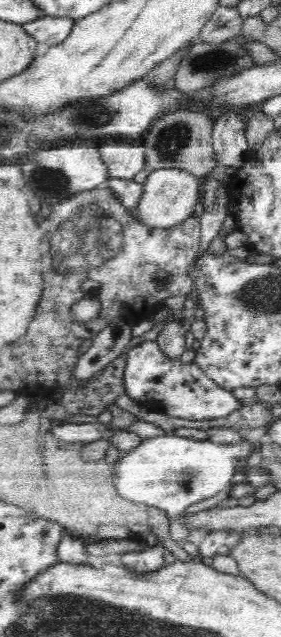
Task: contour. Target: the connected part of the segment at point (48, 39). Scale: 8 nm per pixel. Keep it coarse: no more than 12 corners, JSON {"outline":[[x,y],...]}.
{"outline":[[46,16],[24,23],[41,46],[60,43],[72,29],[72,17]]}

